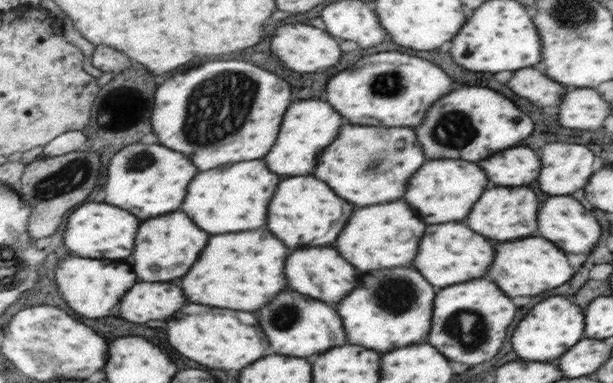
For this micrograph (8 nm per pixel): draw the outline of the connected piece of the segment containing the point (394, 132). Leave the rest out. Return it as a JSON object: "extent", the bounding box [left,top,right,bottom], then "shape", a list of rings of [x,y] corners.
{"extent":[316,125,426,207],"shape":[[[344,125],[344,133],[340,133],[340,141],[324,153],[324,161],[320,161],[320,169],[316,169],[316,177],[328,181],[340,197],[352,201],[360,207],[378,205],[398,201],[406,195],[408,183],[414,173],[426,163],[424,149],[414,133],[414,129],[388,129],[388,127],[360,127],[360,125]]]}

